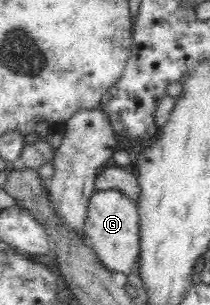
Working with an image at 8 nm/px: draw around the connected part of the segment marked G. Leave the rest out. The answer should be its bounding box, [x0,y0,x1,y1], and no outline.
[85,189,139,274]

